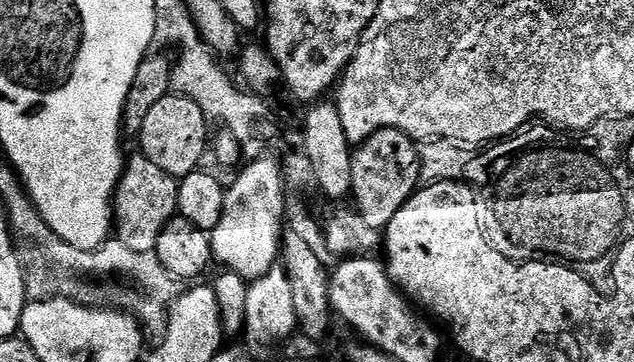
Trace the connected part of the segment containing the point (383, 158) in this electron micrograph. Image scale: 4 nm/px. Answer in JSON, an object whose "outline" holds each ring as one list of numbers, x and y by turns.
{"outline":[[386,128,372,134,364,142,359,143,352,151,352,176,354,179,354,199,364,222,372,230,383,231,398,216,398,212,411,200,421,185,419,152,412,135,403,134,400,130]]}

